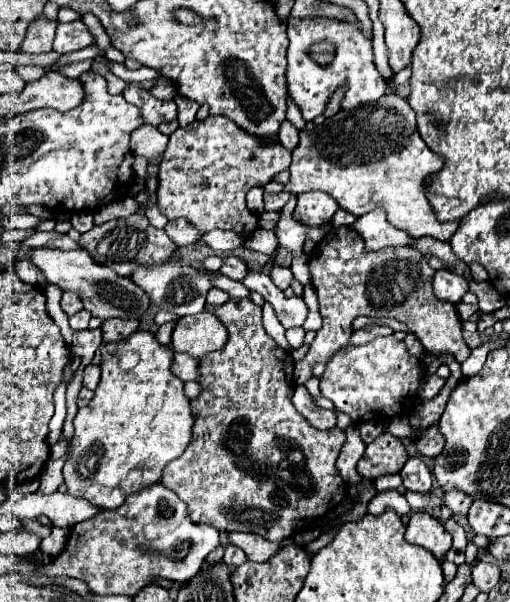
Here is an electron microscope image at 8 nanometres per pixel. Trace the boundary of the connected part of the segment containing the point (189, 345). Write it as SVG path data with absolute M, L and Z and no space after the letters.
M201 311L197 315L181 317L173 331L171 347L177 353L187 353L195 359L203 359L207 353L223 349L227 343L227 329L211 313Z

